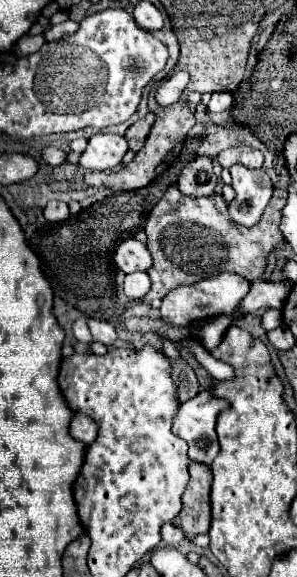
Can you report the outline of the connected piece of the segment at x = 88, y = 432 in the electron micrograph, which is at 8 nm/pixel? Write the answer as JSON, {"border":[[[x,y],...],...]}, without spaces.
{"border":[[[78,413],[70,423],[70,433],[74,439],[90,445],[98,437],[98,425],[94,423],[94,419]]]}

